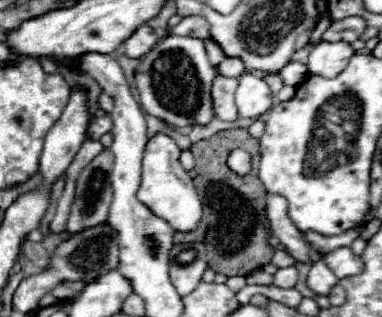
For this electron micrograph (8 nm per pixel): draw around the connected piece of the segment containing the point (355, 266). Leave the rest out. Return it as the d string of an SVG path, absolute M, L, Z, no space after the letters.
M338 248L324 256L324 262L338 278L348 278L362 272L362 258L356 256L350 248Z

